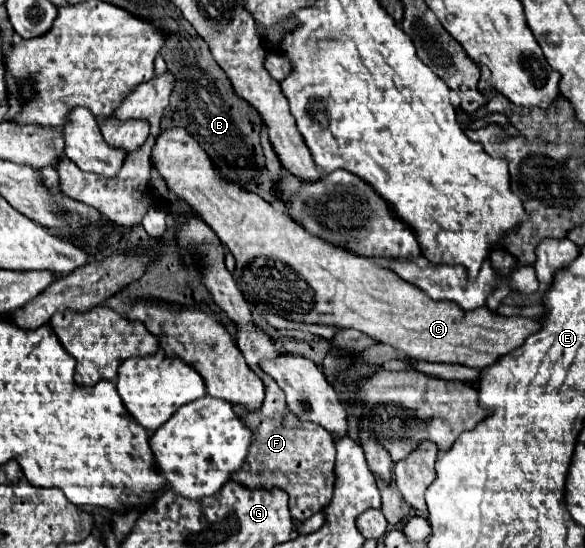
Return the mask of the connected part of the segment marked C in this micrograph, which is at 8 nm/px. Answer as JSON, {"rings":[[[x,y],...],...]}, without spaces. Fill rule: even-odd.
{"rings":[[[172,127],[168,131],[162,131],[158,137],[156,137],[156,143],[152,147],[152,155],[150,155],[150,161],[152,161],[152,167],[162,175],[162,179],[166,181],[168,185],[168,191],[172,195],[176,195],[178,199],[186,201],[198,215],[202,221],[206,221],[206,225],[218,235],[218,239],[222,241],[224,247],[230,249],[230,253],[234,255],[236,259],[236,283],[242,283],[242,293],[252,293],[254,295],[254,307],[256,309],[262,309],[266,313],[274,313],[278,317],[284,317],[288,321],[298,321],[298,323],[310,323],[310,325],[334,325],[334,327],[352,327],[352,329],[358,329],[358,331],[364,331],[366,335],[374,337],[376,341],[380,343],[386,343],[394,349],[398,349],[400,353],[404,353],[406,357],[410,359],[422,359],[422,361],[438,361],[438,363],[460,363],[460,365],[466,365],[466,367],[474,367],[474,369],[484,369],[488,365],[492,365],[494,361],[498,361],[498,357],[514,351],[516,347],[520,347],[524,343],[524,339],[534,333],[538,329],[538,325],[534,325],[536,321],[534,319],[524,319],[524,317],[500,317],[500,315],[494,315],[488,311],[488,307],[478,307],[474,311],[464,311],[464,309],[458,309],[458,305],[454,305],[452,301],[434,301],[430,299],[426,293],[422,293],[418,287],[410,285],[408,281],[402,281],[394,271],[390,269],[384,269],[384,267],[378,267],[376,263],[372,261],[366,261],[364,257],[356,257],[352,253],[346,253],[310,233],[306,233],[296,221],[292,221],[284,211],[276,209],[274,205],[270,205],[268,201],[264,201],[262,197],[242,189],[240,185],[236,185],[234,181],[228,181],[222,177],[222,173],[218,171],[218,167],[210,161],[210,157],[206,155],[206,151],[198,145],[198,141],[194,141],[194,137],[190,137],[190,133],[184,133],[182,127]]]}

